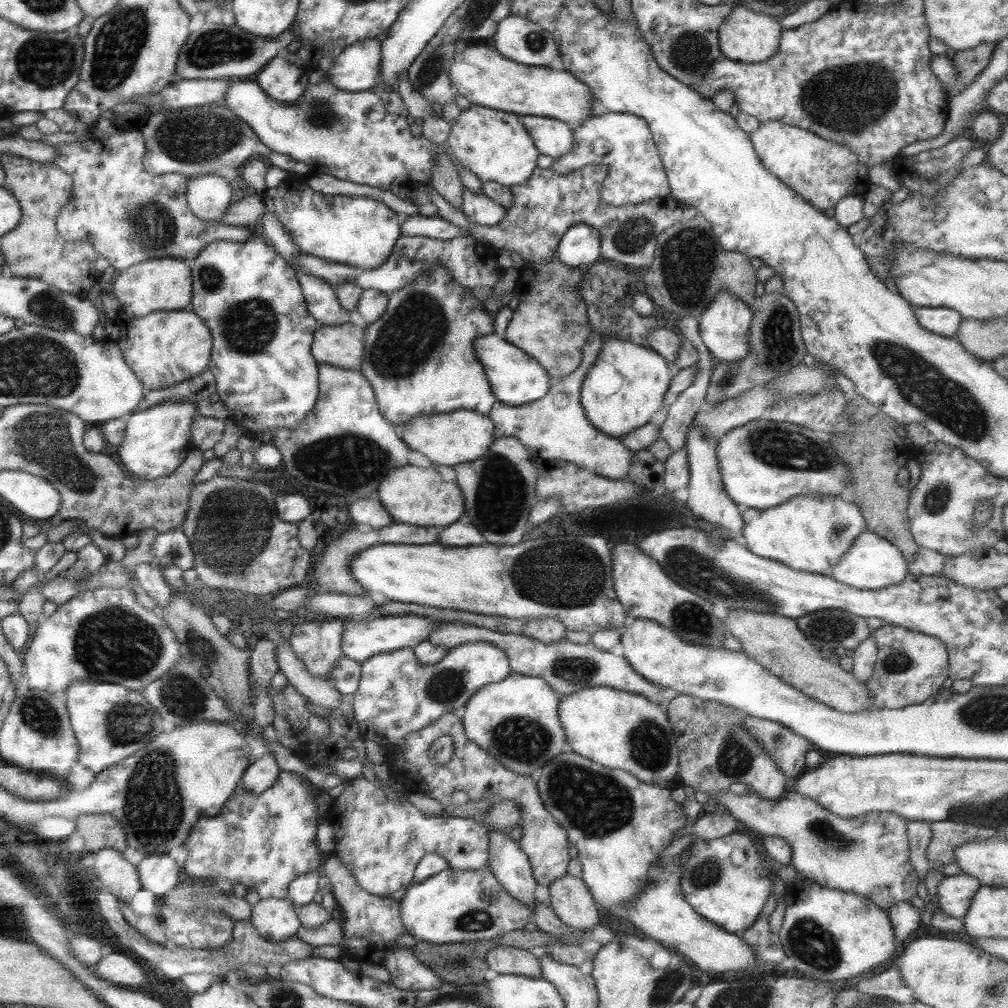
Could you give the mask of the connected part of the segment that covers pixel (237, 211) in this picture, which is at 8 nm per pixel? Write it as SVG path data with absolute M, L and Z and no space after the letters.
M255 194L245 196L239 202L228 207L228 211L224 213L224 217L220 221L226 225L242 226L256 232L259 230L260 219L264 213L266 213L266 207L263 197Z

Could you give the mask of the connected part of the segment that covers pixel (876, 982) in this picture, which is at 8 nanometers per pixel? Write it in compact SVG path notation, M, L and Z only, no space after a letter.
M895 963L892 966L886 966L884 972L868 978L868 980L860 980L856 984L856 990L862 994L870 994L870 996L880 996L889 998L900 1004L913 1004L915 998L912 990L908 988L902 980L900 970Z

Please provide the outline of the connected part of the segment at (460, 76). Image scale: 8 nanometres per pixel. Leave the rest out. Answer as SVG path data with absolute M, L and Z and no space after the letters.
M468 44L462 52L454 52L448 67L451 87L456 94L467 98L471 104L477 104L484 108L492 108L523 116L537 116L555 118L564 122L581 120L592 117L592 104L595 101L593 92L589 86L580 82L568 71L556 72L544 66L528 66L514 62L502 56L496 49L486 45Z

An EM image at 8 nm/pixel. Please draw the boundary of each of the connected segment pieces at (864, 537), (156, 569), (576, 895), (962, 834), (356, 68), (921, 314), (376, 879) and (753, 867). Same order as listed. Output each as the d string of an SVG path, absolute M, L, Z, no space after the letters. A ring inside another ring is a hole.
M864 531L856 537L851 548L830 568L829 575L836 582L858 590L880 590L902 582L909 573L907 564L900 549L888 542L888 539L882 538L879 534Z
M140 563L133 572L133 578L159 606L166 606L174 591L164 578L162 568L153 563Z
M566 875L549 884L552 910L576 934L600 922L598 904L581 878Z
M934 822L931 824L931 830L932 838L927 848L927 859L932 869L955 862L954 851L963 844L1000 836L1000 833L992 828L964 822Z
M377 39L358 41L347 46L342 52L331 59L332 66L327 67L326 76L338 90L344 92L362 92L368 90L379 80L381 61L381 42Z
M918 307L915 310L915 317L926 330L932 331L932 334L942 335L945 338L955 338L964 319L955 310L944 307Z
M363 775L352 779L345 779L344 784L333 793L332 805L326 817L326 820L328 823L331 823L335 833L335 856L339 858L348 869L350 869L350 872L353 873L353 876L362 890L368 891L370 894L376 896L388 897L389 894L392 894L395 890L400 890L402 887L410 886L418 861L427 854L436 853L442 855L447 860L448 866L452 870L478 870L489 866L489 830L484 828L482 823L478 823L473 819L453 818L445 814L439 817L429 818L426 814L420 812L416 807L414 807L414 805L412 806L412 803L404 802L404 804L402 804L402 802L400 802L398 798L389 791L390 786L388 782L378 779L377 781L380 781L380 785L376 785L376 783L368 781Z
M734 833L714 840L700 840L686 852L688 855L682 861L681 887L692 908L729 933L740 934L750 928L761 916L773 886L772 875L762 865L762 856L750 837ZM736 850L744 854L744 862L738 866L732 862Z

